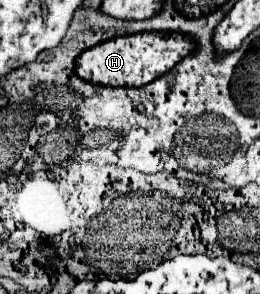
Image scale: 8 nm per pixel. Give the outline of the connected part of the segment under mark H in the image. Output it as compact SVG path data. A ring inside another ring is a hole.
M140 32L134 36L112 38L98 44L96 48L90 48L76 60L76 76L100 86L142 88L164 76L176 62L180 62L180 58L188 56L192 50L194 46L188 42L188 38L170 32Z

